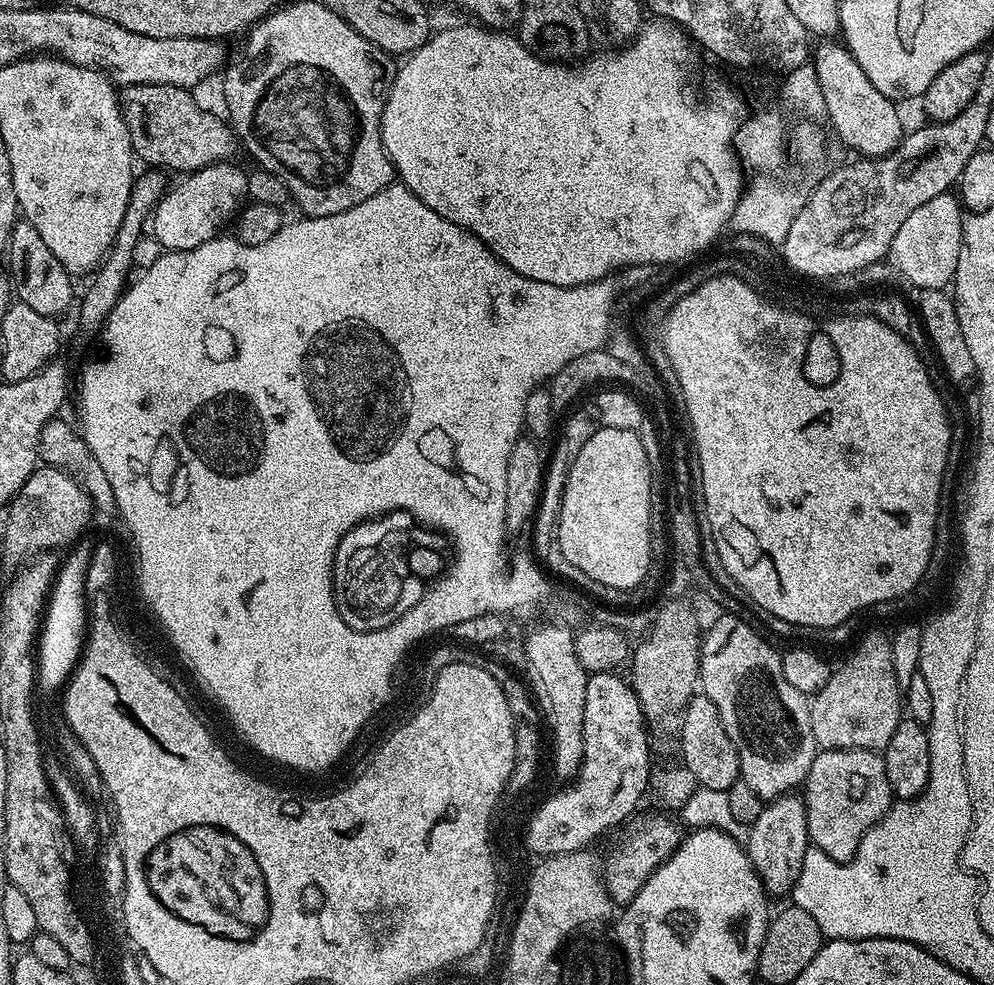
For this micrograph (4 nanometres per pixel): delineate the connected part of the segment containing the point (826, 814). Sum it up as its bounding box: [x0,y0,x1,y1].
[802,748,894,862]

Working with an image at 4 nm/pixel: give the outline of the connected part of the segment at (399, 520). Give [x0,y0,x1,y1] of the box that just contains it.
[332,516,426,634]

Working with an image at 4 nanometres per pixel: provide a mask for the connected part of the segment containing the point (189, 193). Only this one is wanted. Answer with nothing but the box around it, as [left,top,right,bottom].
[150,162,249,252]

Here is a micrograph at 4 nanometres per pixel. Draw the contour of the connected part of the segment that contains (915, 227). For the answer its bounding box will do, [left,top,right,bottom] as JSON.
[886,191,965,290]

